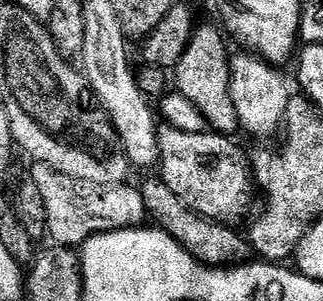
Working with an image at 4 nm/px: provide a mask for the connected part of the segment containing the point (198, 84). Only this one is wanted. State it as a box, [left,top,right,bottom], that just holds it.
[175,24,239,135]

